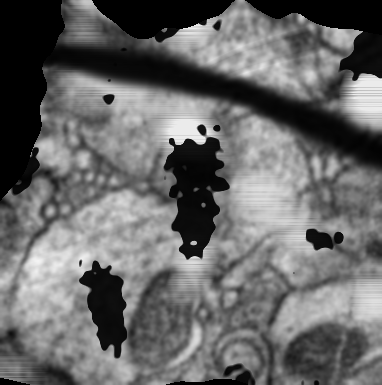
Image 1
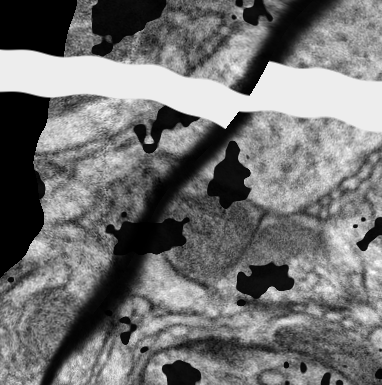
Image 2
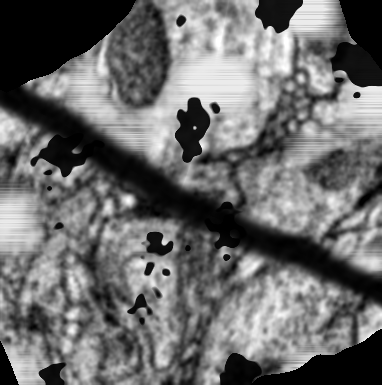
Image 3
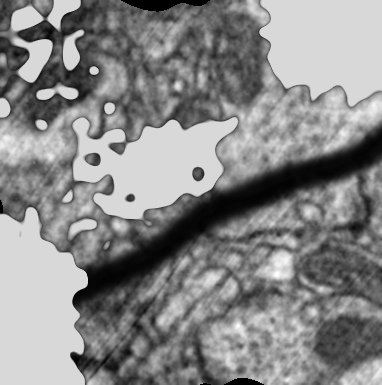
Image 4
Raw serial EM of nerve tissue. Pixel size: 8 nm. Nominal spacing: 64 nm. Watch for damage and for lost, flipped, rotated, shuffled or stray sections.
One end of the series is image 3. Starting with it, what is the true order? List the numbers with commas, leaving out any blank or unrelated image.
3, 1, 4, 2

